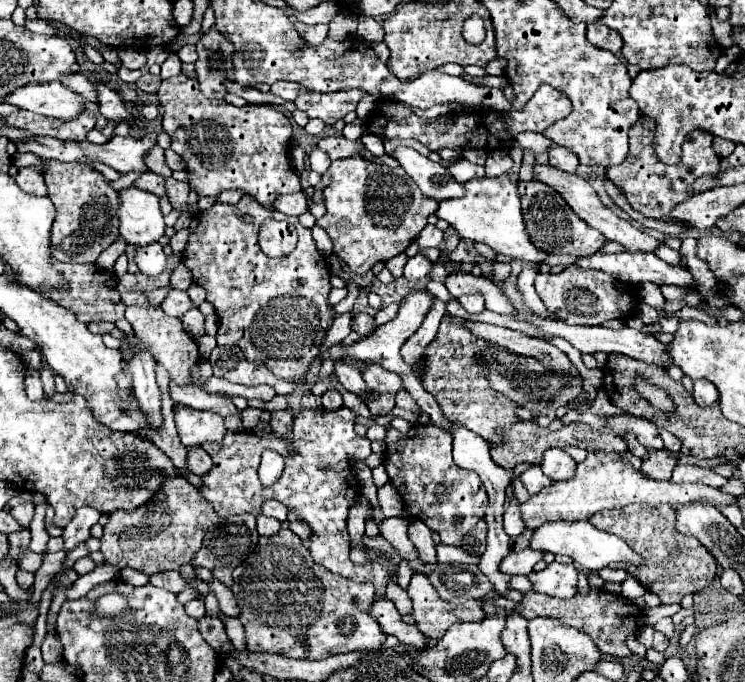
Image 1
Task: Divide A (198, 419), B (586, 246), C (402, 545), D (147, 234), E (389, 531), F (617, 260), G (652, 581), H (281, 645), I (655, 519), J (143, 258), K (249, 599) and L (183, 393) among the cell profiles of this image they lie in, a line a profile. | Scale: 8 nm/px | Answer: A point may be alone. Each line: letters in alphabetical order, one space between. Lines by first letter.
A
B
C E
D
F
G I
H K
J
L

